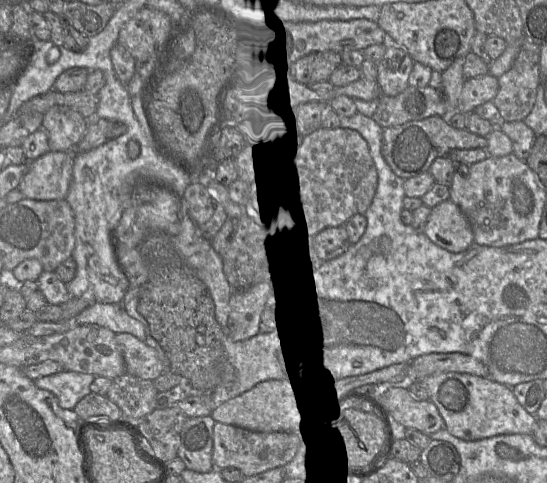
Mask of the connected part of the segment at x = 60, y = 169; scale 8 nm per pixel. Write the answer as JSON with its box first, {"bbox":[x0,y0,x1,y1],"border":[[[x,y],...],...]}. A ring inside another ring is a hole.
{"bbox":[19,151,73,201],"border":[[[49,151],[28,163],[29,169],[19,183],[19,190],[25,198],[50,201],[66,198],[73,175],[73,153],[65,151]]]}

